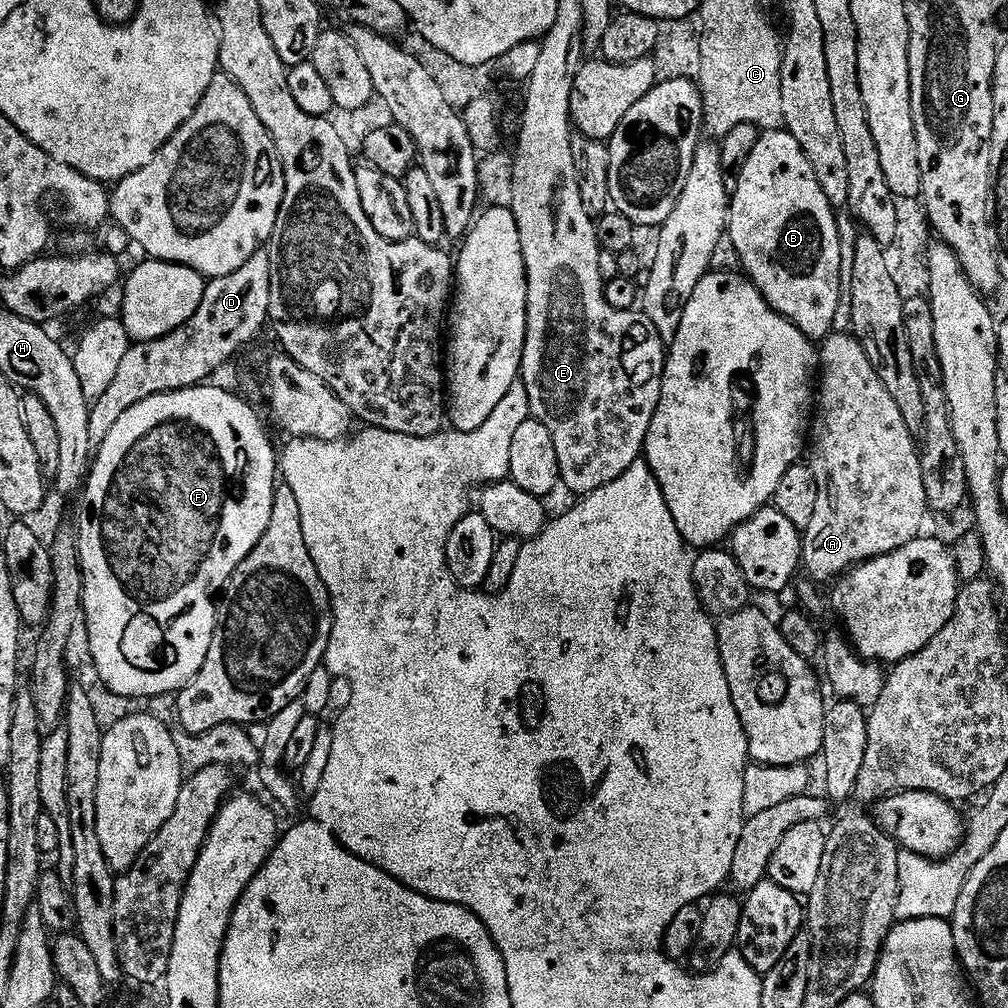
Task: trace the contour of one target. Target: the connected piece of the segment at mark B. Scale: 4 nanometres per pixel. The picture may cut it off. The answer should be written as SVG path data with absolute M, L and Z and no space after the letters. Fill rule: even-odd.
M764 130L759 133L759 136L757 138L756 145L752 148L751 152L743 158L742 163L740 164L738 168L738 173L740 173L740 177L736 180L736 188L734 184L734 191L731 193L730 196L730 203L728 206L728 226L726 229L726 240L727 243L732 243L732 248L734 251L736 251L736 256L738 259L740 259L739 267L742 269L743 275L747 276L749 280L751 280L752 285L756 287L757 290L760 291L762 294L762 298L766 303L777 312L780 316L785 316L785 318L788 319L790 323L792 323L793 326L796 327L796 329L803 334L804 336L807 336L809 340L813 342L822 342L824 341L828 336L832 335L834 329L837 327L836 324L836 315L840 312L840 304L842 308L842 280L840 284L840 272L842 273L842 269L844 268L844 263L842 262L842 254L844 251L846 251L845 245L840 245L840 228L838 225L836 225L836 216L832 211L834 211L834 205L831 200L829 200L828 196L824 193L824 188L821 186L820 183L816 180L816 175L814 174L814 170L810 166L810 162L806 158L806 154L802 150L802 146L798 142L798 138L794 138L792 136L792 133L787 130Z

